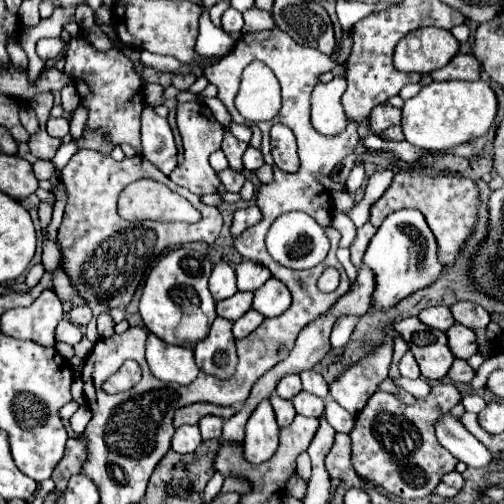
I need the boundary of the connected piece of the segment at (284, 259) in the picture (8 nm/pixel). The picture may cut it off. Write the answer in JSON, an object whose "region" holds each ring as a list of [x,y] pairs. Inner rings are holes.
{"region":[[[288,212],[288,214],[278,216],[272,222],[272,226],[266,234],[266,248],[278,264],[282,264],[286,268],[302,270],[302,268],[314,268],[316,264],[320,264],[326,258],[326,254],[330,250],[330,240],[324,232],[324,228],[312,216],[308,216],[304,212]]]}

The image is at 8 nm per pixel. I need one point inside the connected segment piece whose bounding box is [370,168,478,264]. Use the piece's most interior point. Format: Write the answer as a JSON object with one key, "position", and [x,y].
{"position":[448,203]}

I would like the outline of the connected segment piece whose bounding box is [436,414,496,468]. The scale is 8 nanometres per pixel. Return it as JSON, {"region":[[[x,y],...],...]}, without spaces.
{"region":[[[446,414],[438,420],[436,424],[436,436],[438,442],[454,454],[458,460],[466,462],[468,466],[474,468],[484,468],[490,466],[496,460],[496,454],[492,454],[484,444],[480,444],[466,428],[462,422],[452,418],[452,414]]]}

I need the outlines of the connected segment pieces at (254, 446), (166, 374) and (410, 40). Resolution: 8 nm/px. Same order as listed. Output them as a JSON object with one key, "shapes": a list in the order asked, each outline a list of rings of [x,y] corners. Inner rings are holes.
{"shapes":[[[[270,400],[258,404],[246,424],[244,458],[250,464],[262,464],[274,456],[278,448],[278,424]]],[[[148,334],[146,342],[146,362],[150,366],[150,372],[162,380],[162,382],[174,382],[174,384],[190,384],[198,376],[198,368],[194,364],[194,352],[192,348],[172,346],[160,340],[154,334]]],[[[416,28],[394,50],[394,66],[400,72],[430,74],[444,68],[458,54],[458,40],[444,28]]]]}

